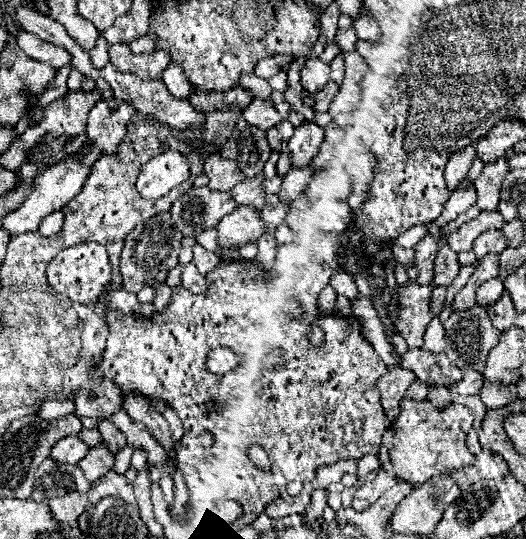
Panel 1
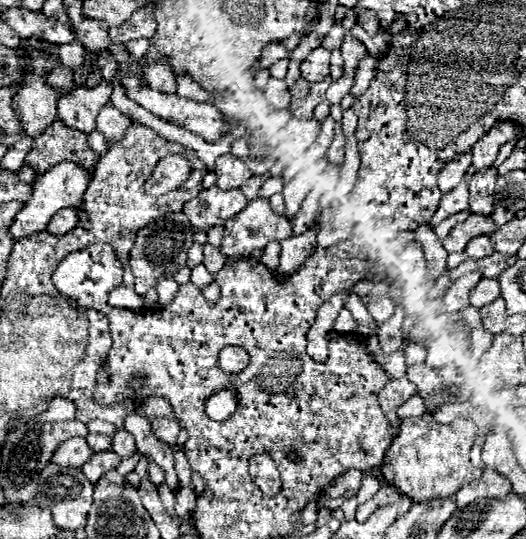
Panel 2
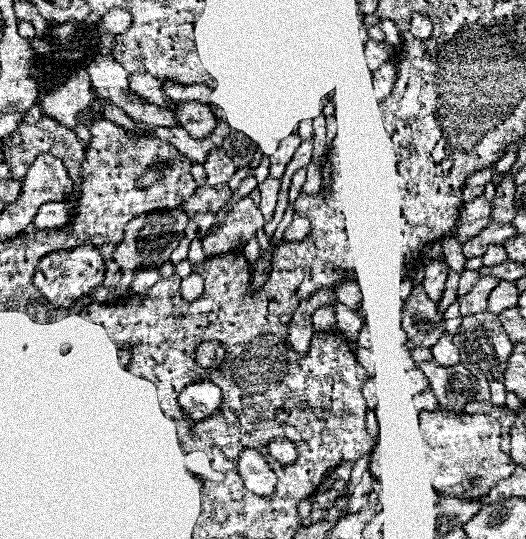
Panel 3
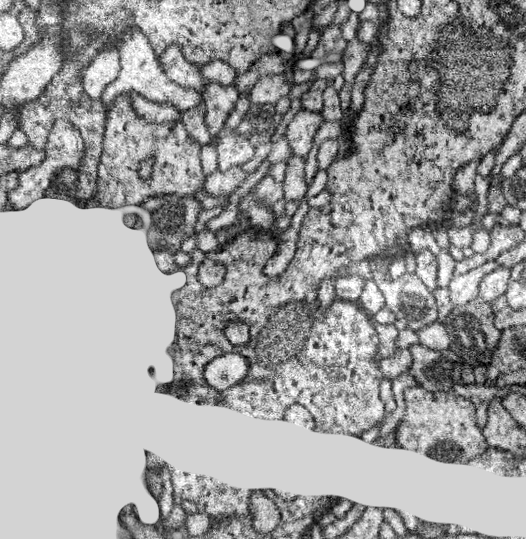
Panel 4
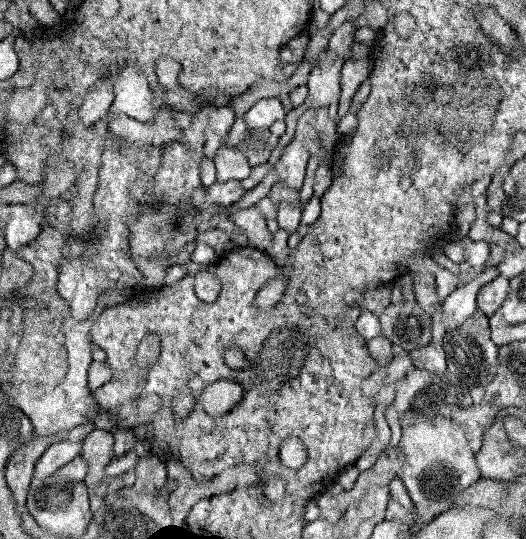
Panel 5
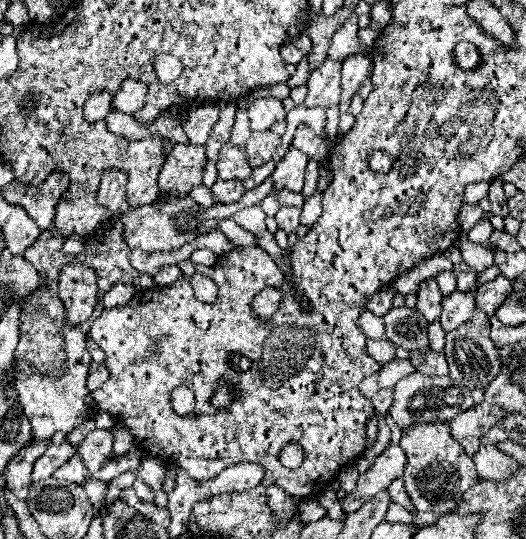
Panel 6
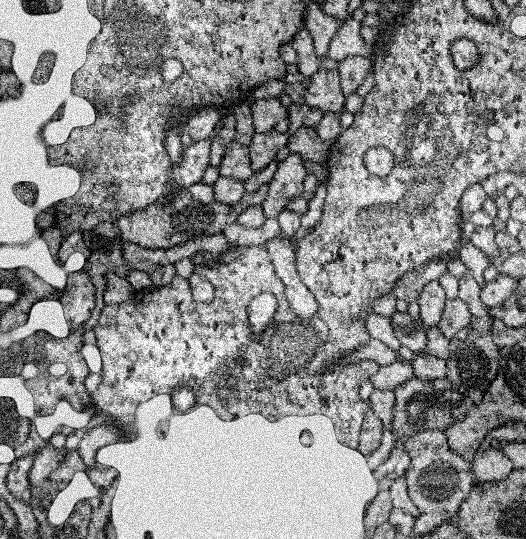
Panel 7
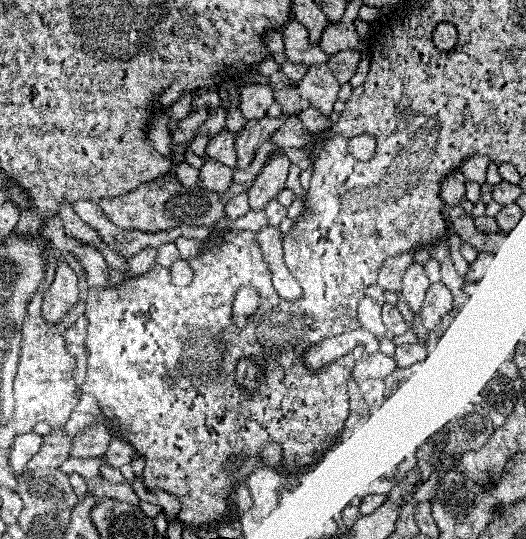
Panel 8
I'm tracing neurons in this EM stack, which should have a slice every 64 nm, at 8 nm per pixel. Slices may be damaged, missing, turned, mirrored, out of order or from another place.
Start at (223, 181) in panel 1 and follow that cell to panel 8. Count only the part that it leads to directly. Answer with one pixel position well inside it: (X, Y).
(222, 149)

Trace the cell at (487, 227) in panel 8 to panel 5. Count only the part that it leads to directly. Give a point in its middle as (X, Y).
(494, 235)

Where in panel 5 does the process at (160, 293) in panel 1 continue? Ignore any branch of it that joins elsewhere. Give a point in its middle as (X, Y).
(154, 271)

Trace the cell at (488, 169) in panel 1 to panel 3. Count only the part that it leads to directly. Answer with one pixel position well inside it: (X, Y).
(502, 208)

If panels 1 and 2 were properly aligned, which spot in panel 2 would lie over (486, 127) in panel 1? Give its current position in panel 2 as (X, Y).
(478, 128)

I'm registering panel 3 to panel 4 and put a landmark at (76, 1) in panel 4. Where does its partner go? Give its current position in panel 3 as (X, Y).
(43, 32)

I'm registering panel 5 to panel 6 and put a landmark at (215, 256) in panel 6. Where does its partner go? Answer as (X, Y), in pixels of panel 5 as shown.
(215, 256)

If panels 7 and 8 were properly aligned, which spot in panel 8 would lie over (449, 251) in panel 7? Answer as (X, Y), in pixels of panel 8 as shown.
(430, 232)

